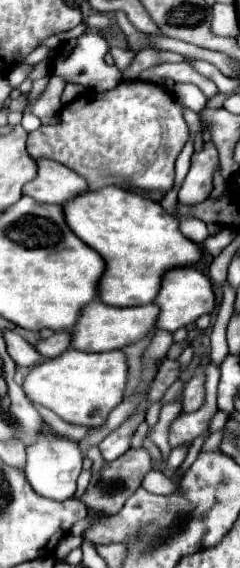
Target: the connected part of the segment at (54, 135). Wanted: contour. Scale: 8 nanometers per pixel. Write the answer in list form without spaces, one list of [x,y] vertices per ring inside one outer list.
[[[120,81],[110,91],[84,91],[80,99],[64,105],[56,125],[42,125],[28,133],[28,153],[32,159],[52,159],[76,171],[88,181],[90,191],[108,185],[134,185],[140,189],[156,189],[168,193],[174,183],[174,163],[188,141],[188,125],[174,93],[150,81]]]

